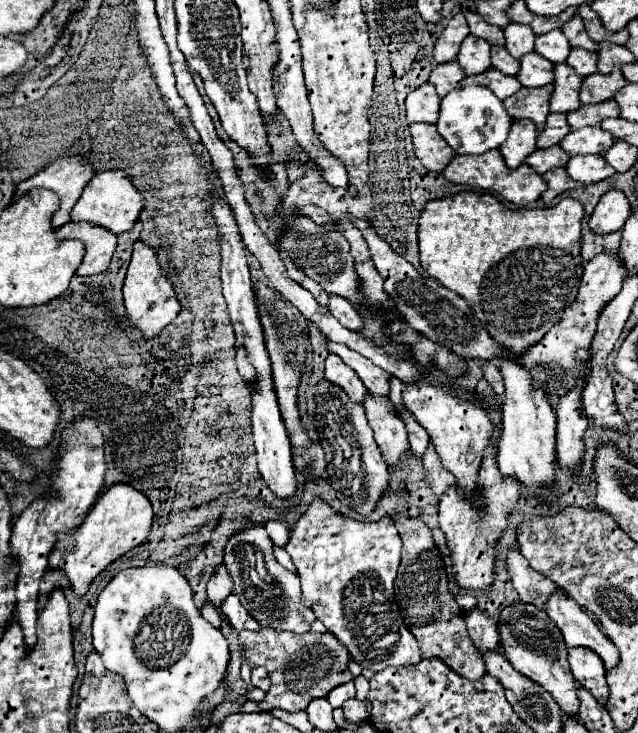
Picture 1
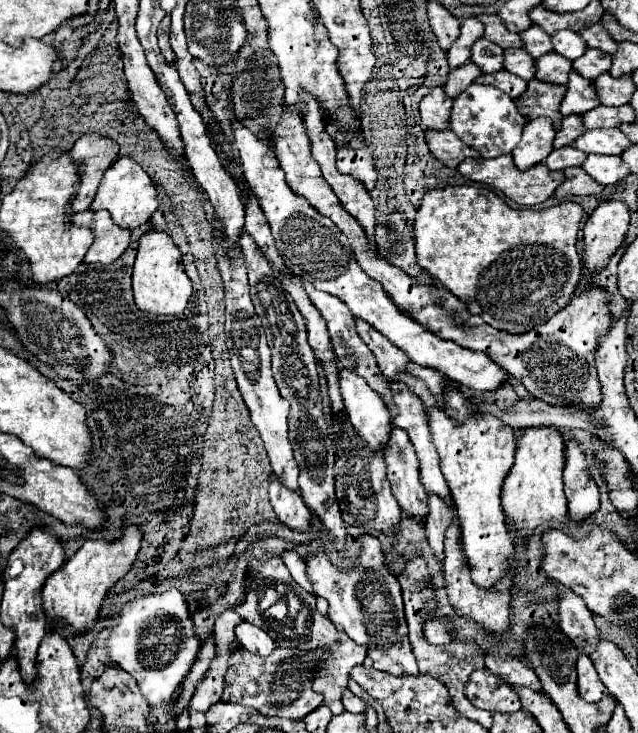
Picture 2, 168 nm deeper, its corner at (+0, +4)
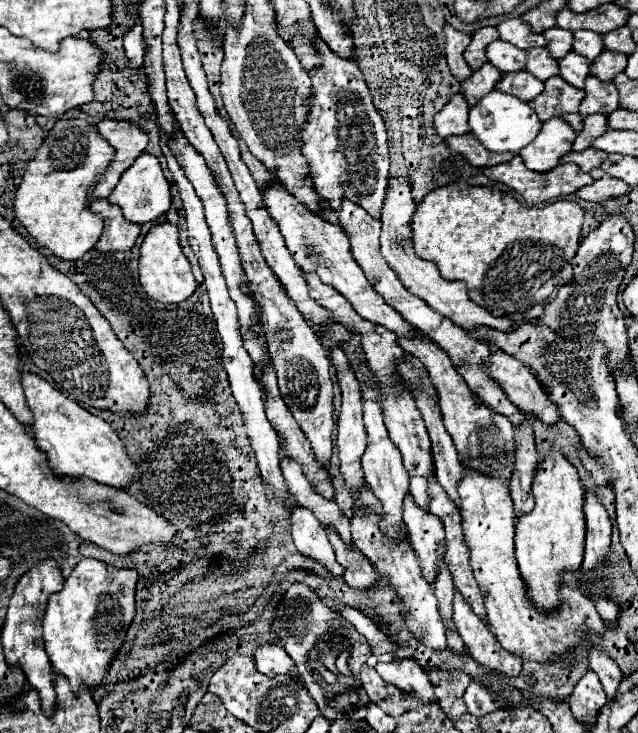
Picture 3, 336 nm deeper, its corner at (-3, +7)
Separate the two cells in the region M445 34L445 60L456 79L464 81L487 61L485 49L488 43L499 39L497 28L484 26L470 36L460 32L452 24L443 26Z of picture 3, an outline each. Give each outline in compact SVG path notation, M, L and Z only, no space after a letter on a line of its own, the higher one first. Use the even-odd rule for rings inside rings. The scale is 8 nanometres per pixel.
M452 24L443 26L445 34L445 60L456 79L464 81L472 75L472 69L464 60L463 53L467 48L471 36L466 32L460 32Z
M484 26L473 32L469 44L463 53L464 60L472 71L477 70L486 63L486 46L497 39L499 39L498 29L492 26Z

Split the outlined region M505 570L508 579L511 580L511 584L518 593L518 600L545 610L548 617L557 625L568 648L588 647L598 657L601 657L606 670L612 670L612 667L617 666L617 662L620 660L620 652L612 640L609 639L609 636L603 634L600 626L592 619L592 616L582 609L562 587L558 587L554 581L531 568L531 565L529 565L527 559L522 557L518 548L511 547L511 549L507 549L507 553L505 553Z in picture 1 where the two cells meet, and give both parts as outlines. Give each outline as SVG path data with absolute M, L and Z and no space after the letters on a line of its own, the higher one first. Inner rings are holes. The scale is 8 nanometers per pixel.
M516 547L507 549L505 553L505 570L518 593L518 600L533 604L538 609L542 609L549 595L558 588L554 581L531 568L527 559L522 557Z
M562 587L553 590L552 595L549 595L547 601L542 605L542 610L547 612L549 618L557 625L562 639L565 640L565 645L568 648L573 647L588 647L591 651L601 657L602 663L605 665L606 670L612 670L612 667L617 666L620 660L620 652L609 636L605 636L597 622L592 619L584 609L574 601L573 597L565 592Z

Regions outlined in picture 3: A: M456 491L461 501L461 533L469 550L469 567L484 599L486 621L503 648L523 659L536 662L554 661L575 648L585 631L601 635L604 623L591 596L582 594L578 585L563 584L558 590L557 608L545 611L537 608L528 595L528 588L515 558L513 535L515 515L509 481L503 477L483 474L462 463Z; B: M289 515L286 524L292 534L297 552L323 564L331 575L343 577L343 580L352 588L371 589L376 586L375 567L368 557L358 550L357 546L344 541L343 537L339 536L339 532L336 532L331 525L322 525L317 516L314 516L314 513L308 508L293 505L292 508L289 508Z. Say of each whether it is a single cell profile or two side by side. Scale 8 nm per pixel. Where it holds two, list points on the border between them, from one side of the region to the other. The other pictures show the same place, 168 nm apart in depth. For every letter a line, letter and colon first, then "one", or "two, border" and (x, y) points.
A: one
B: two, border (323, 525), (327, 540), (337, 563), (342, 569), (343, 576)

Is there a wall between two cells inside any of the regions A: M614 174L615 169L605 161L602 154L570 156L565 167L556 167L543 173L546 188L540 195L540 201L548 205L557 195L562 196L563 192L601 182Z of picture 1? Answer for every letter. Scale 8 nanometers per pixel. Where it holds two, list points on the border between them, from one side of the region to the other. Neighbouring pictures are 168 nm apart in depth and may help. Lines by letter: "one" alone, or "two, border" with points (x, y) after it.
A: two, border (564, 167), (566, 174), (582, 185)

